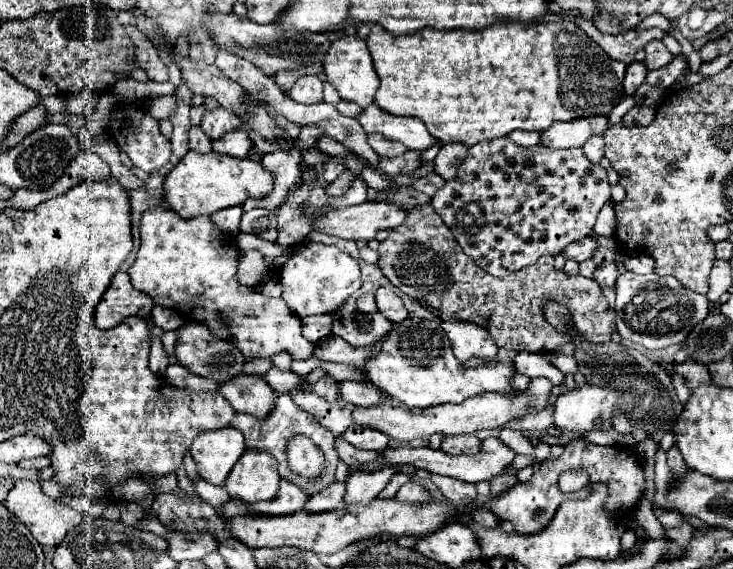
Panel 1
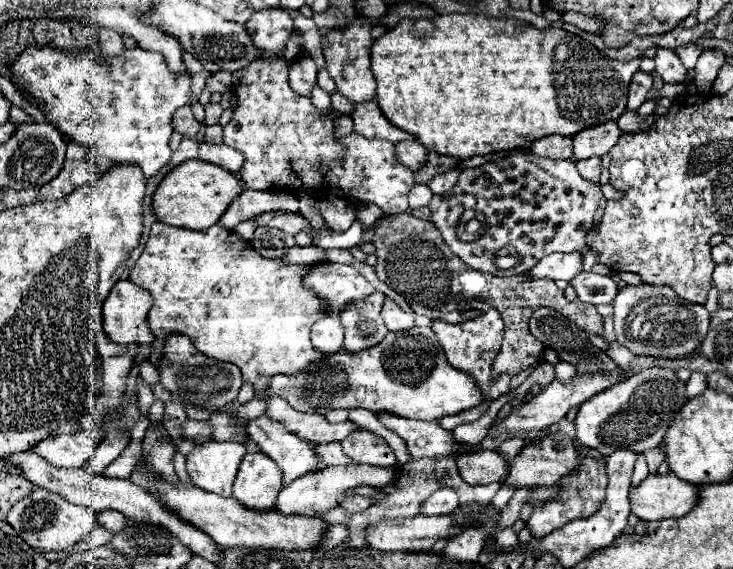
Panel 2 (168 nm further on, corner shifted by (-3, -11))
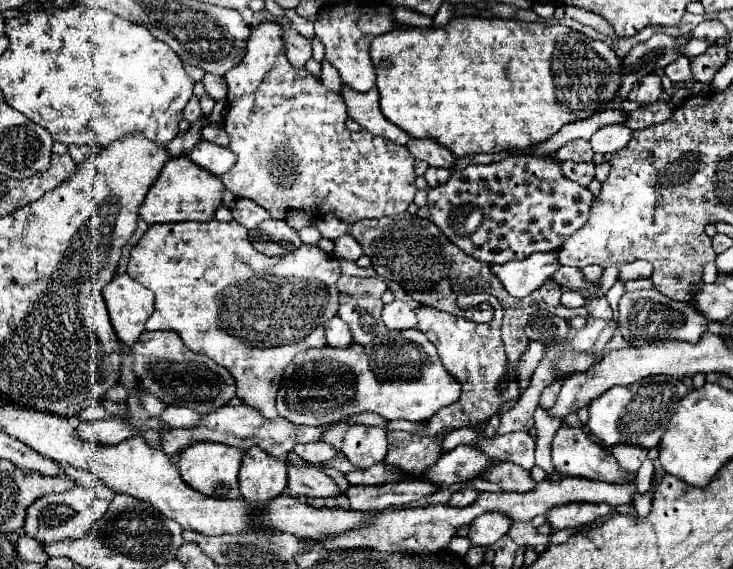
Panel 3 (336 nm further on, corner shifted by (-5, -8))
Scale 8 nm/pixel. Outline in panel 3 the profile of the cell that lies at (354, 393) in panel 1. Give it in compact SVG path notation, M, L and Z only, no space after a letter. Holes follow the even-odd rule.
M523 431L507 433L493 439L481 437L477 447L497 461L511 461L525 469L531 469L535 465L535 457L533 457L535 441L529 433L523 433Z

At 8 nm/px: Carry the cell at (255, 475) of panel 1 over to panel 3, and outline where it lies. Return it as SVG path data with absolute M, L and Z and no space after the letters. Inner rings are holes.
M251 447L243 455L243 463L239 469L239 491L245 497L247 503L253 505L265 505L265 501L271 501L273 497L279 497L287 487L287 465L285 461L277 457L269 457L263 449Z

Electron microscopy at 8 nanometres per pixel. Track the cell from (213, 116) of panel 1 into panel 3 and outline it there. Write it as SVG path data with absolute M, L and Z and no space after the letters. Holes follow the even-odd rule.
M209 123L203 127L203 141L209 141L209 143L215 143L215 145L221 145L221 147L227 147L229 145L229 137L223 129L221 123Z

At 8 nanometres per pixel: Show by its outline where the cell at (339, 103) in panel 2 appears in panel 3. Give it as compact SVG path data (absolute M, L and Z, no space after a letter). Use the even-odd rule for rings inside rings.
M323 59L321 61L321 83L327 87L327 89L331 89L331 91L335 91L335 93L339 93L341 91L341 79L339 79L339 71L327 61L327 59Z

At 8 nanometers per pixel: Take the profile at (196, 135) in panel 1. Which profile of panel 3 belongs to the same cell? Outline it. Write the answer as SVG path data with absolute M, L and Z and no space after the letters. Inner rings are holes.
M193 95L193 97L189 99L189 103L187 103L187 107L185 107L183 115L185 115L185 119L187 119L189 123L197 121L197 119L203 115L203 111L201 111L201 107L199 107L199 97L195 97L195 95Z

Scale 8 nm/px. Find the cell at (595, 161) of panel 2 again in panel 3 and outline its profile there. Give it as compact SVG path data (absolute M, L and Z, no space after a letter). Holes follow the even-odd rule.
M563 161L561 163L563 175L569 181L575 181L583 187L587 187L591 183L591 179L595 177L595 163L575 163L575 161Z

